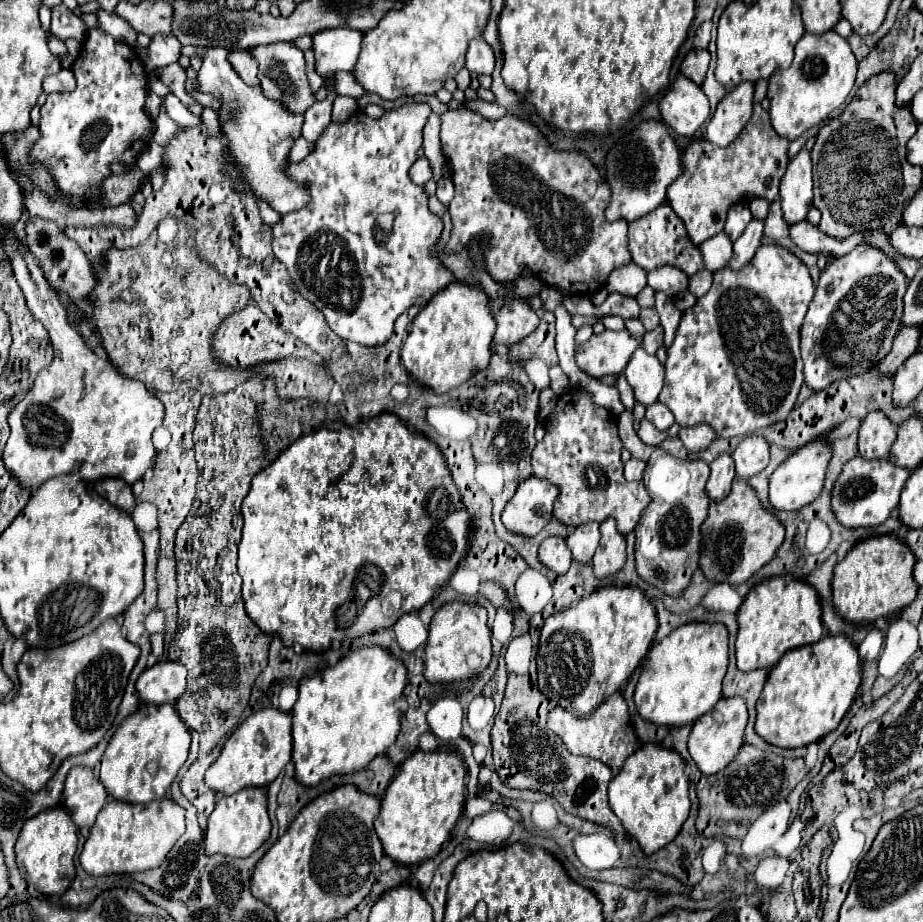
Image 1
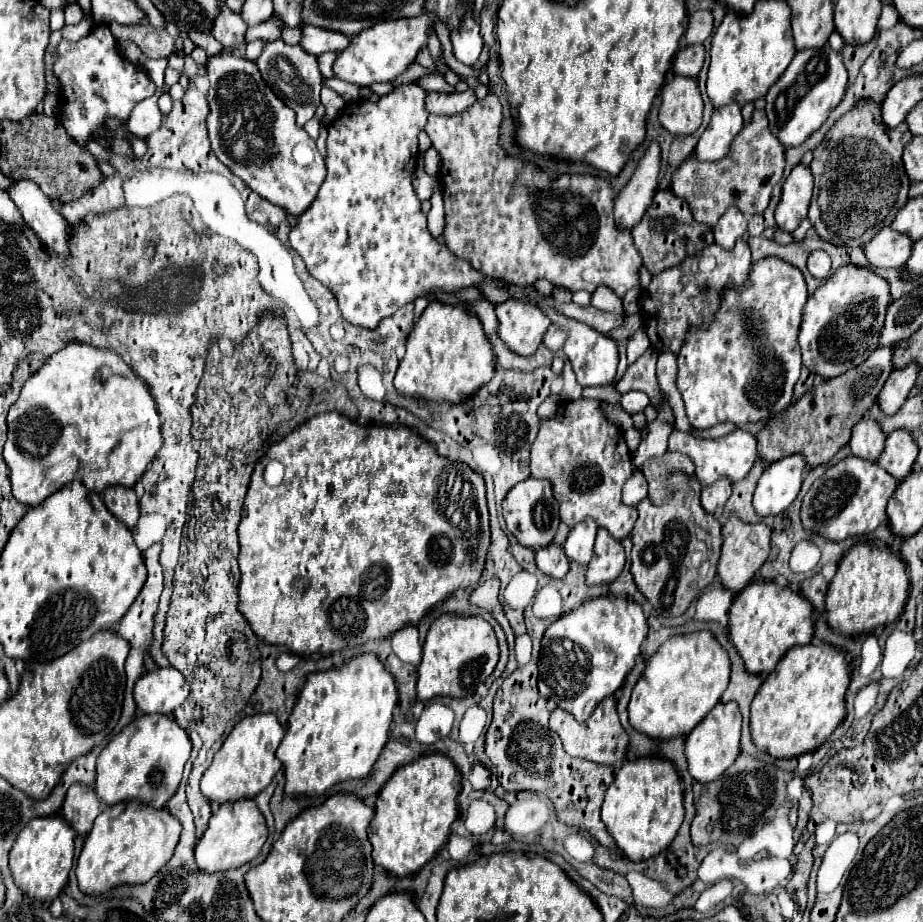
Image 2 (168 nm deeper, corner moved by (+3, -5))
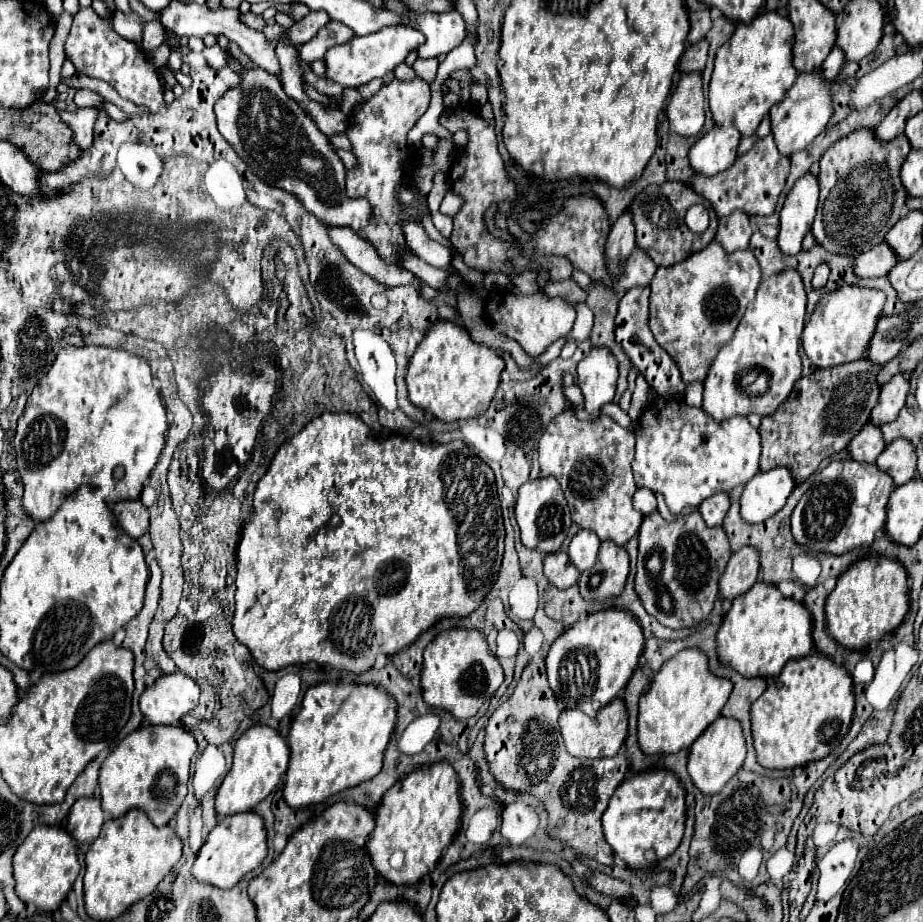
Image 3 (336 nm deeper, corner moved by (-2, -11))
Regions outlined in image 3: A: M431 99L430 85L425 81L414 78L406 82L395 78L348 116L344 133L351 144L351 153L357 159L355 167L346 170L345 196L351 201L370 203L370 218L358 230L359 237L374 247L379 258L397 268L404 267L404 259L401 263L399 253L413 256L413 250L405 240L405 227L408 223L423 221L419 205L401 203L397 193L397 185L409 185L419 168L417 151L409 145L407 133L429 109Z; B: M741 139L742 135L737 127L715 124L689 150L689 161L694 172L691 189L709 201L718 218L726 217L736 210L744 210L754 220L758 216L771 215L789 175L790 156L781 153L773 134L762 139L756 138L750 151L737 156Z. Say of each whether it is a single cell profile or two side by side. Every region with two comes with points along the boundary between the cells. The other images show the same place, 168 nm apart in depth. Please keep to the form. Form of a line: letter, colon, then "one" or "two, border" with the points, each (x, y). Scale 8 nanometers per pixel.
A: one
B: two, border (738, 156), (730, 166), (716, 174), (707, 175), (702, 172), (694, 172)

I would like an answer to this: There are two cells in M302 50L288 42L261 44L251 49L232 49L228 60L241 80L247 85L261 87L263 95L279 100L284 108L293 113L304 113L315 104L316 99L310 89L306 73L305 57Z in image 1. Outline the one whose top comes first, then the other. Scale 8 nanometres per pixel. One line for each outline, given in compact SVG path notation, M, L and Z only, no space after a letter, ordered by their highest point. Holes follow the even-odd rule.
M288 42L261 44L248 49L258 64L257 78L265 97L279 100L284 108L293 113L304 113L315 104L316 99L310 89L306 73L305 57L302 50Z
M232 49L232 51L228 51L228 60L245 84L260 87L257 78L258 64L254 57L251 57L248 49Z

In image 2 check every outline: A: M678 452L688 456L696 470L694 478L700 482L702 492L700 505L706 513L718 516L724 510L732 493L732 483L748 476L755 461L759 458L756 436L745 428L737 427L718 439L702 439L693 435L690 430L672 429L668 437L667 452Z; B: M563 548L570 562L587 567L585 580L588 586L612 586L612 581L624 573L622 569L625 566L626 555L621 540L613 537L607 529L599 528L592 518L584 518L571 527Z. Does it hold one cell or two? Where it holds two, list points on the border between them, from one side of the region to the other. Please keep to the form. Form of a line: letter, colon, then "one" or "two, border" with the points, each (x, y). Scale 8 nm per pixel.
A: two, border (732, 482), (725, 477), (720, 477), (702, 488)
B: two, border (599, 528), (595, 534), (593, 552), (587, 566)

